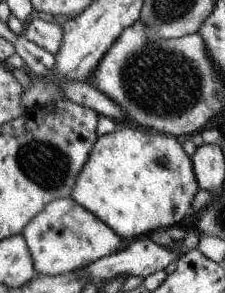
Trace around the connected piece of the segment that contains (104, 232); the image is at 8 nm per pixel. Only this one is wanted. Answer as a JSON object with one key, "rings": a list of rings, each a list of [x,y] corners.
{"rings":[[[70,197],[51,200],[25,227],[21,235],[26,241],[32,266],[37,274],[54,276],[81,269],[100,257],[117,251],[120,237],[107,225]]]}

